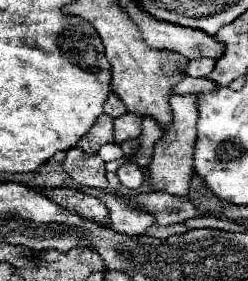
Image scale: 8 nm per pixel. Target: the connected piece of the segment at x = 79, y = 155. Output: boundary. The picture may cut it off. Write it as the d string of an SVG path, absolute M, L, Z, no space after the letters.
M75 146L67 152L63 168L81 186L91 186L91 188L105 188L107 186L105 162L97 154L85 158L83 152Z

